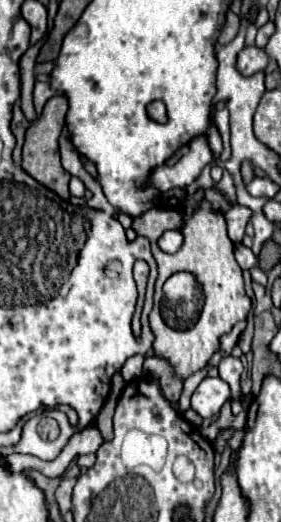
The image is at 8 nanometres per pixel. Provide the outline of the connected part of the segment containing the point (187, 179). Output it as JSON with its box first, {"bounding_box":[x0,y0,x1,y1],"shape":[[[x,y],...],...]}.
{"bounding_box":[151,136,213,192],"shape":[[[203,136],[195,138],[191,144],[189,144],[189,152],[175,164],[175,166],[159,166],[153,176],[151,176],[151,184],[155,188],[159,188],[161,192],[167,192],[169,188],[185,188],[185,186],[191,186],[201,170],[213,162],[213,156],[211,156],[211,150],[207,146],[207,140]]]}

